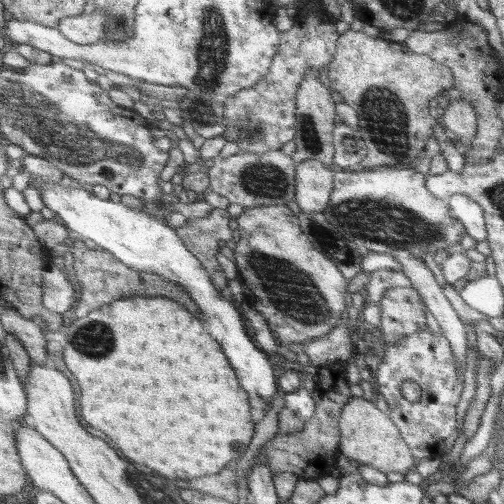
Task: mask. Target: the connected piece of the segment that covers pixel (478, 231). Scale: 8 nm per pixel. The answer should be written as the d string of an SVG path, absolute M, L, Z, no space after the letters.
M454 194L446 202L455 216L476 241L486 241L486 227L483 210L470 196Z

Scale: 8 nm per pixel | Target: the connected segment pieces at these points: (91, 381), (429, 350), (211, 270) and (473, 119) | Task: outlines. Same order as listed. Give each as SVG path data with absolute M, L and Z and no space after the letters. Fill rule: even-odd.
M124 298L114 304L108 304L102 308L89 312L86 316L72 321L68 326L66 345L63 347L63 356L68 370L76 377L76 383L80 386L80 414L82 420L96 430L102 430L122 454L134 462L140 462L156 472L160 472L166 478L176 478L188 480L188 478L198 478L198 476L208 476L208 474L218 474L228 462L240 458L246 452L246 446L252 440L254 434L254 422L248 406L248 396L240 388L238 378L234 370L230 368L226 356L222 354L220 344L208 334L200 332L200 320L196 320L184 306L176 304L174 300L168 298Z
M424 327L395 342L395 345L385 344L381 356L375 380L378 382L379 394L390 407L394 425L401 430L401 436L409 444L414 457L419 460L442 458L442 450L434 448L440 448L444 438L448 438L456 430L456 404L462 396L458 364L455 363L447 338L442 333L433 333L430 327ZM406 381L412 381L420 388L420 399L417 402L410 402L402 397L402 384Z
M226 208L212 209L206 217L188 219L177 230L185 247L201 261L202 268L209 273L210 282L220 292L227 288L229 280L215 256L221 248L220 240L232 239L233 220Z
M452 99L440 116L440 123L459 138L472 140L477 131L477 114L467 100Z

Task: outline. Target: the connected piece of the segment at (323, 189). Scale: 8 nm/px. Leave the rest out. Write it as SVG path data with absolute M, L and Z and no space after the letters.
M301 160L295 168L294 199L302 211L321 213L329 204L332 191L332 170L321 160Z

